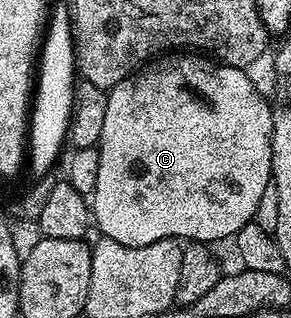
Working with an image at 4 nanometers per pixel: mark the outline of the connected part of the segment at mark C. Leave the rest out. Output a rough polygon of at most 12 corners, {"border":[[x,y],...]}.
{"border":[[168,53],[108,91],[118,245],[231,240],[272,182],[247,70]]}

